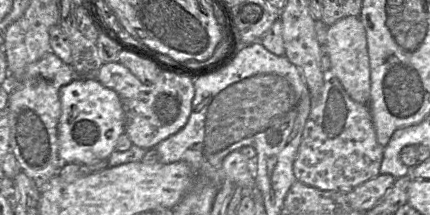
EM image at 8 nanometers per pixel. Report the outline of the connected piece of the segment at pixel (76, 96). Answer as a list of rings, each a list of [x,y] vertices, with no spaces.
[[[75,78],[59,90],[61,116],[58,122],[61,163],[96,163],[108,159],[118,138],[125,133],[125,113],[117,93],[97,79]]]

